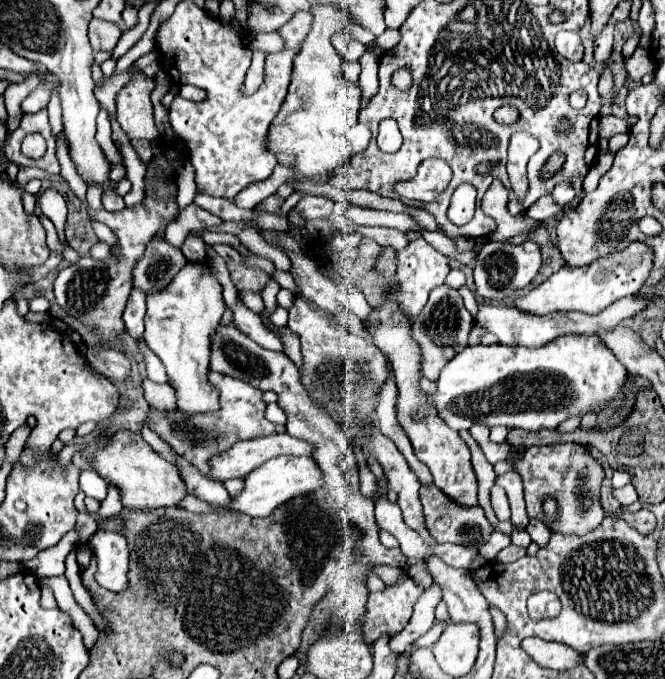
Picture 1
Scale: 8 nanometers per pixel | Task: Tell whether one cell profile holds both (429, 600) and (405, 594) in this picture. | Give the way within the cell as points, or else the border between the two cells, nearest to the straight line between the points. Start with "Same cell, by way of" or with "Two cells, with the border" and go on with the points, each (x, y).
Two cells, with the border (392, 636), (402, 631), (410, 622), (414, 605), (416, 605), (423, 592)

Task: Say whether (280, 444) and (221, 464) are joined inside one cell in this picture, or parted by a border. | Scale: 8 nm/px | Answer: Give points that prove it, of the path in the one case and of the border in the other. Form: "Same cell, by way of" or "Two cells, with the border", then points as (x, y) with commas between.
Same cell, by way of (256, 453)

